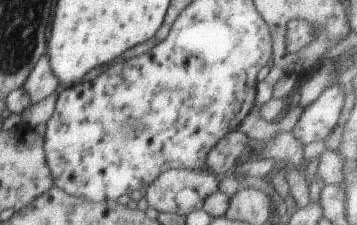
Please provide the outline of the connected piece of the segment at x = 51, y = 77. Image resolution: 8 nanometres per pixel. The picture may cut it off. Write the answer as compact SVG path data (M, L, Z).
M47 54L38 60L23 87L29 93L31 103L38 103L48 95L61 90L61 83L52 71Z

